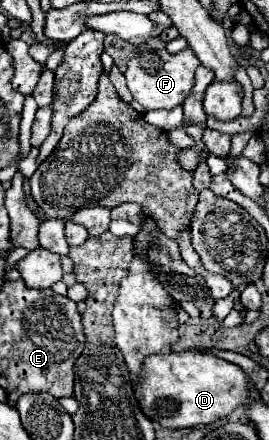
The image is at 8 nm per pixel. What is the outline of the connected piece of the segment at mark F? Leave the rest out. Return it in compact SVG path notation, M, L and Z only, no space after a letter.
M140 46L136 54L128 60L128 68L124 72L126 86L132 94L132 98L144 106L146 110L172 110L178 104L186 100L186 96L192 92L194 86L194 70L200 66L200 60L196 54L186 48L178 54L170 54L168 50L154 50L148 46Z

